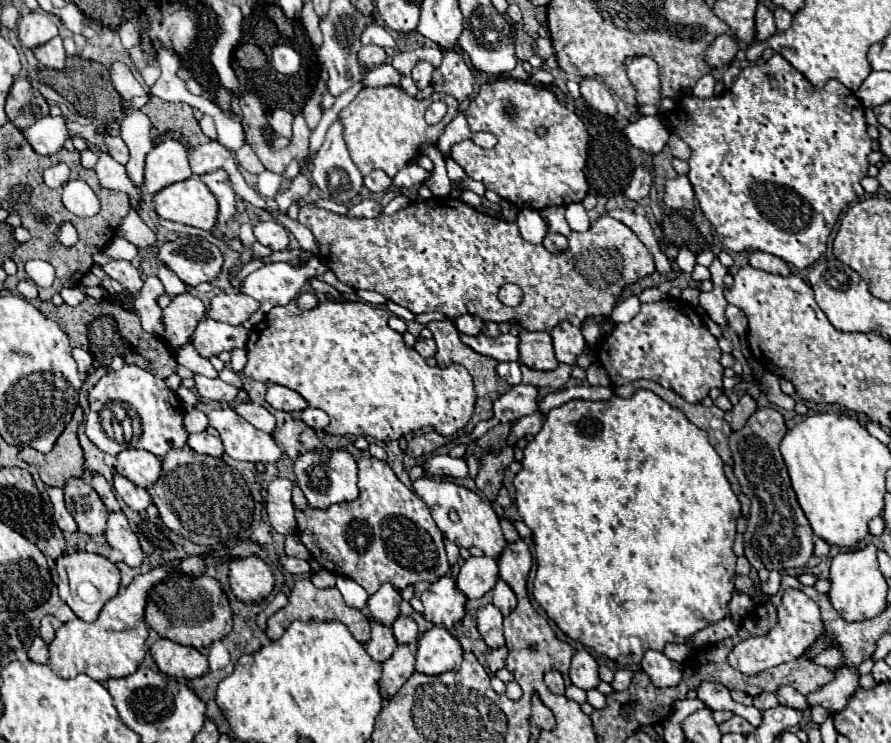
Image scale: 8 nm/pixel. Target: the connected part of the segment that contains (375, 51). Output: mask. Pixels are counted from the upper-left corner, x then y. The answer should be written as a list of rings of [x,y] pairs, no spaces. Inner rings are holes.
[[[365,45],[365,47],[361,47],[361,51],[359,51],[359,63],[363,65],[363,67],[379,67],[379,65],[383,65],[385,63],[385,49],[383,47],[379,47],[379,45]]]

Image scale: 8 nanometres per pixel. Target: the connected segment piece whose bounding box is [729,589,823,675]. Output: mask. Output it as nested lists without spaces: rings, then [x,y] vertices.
[[[785,589],[781,607],[777,611],[777,625],[763,637],[749,637],[741,643],[737,643],[729,653],[729,665],[741,673],[757,675],[773,665],[781,665],[787,661],[795,661],[805,649],[813,647],[817,637],[823,633],[823,621],[819,613],[819,605],[811,601],[803,591],[799,589]]]

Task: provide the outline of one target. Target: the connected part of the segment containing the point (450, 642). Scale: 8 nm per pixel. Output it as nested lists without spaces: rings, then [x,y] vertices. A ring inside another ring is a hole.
[[[431,627],[417,645],[415,669],[427,675],[439,675],[459,669],[463,661],[463,647],[445,627]]]

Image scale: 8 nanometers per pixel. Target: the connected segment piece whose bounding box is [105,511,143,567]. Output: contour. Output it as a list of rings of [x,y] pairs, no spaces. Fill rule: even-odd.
[[[123,511],[109,515],[105,539],[109,541],[109,545],[113,549],[119,549],[123,553],[123,561],[129,567],[139,567],[143,563],[143,551],[139,547],[139,541],[135,537],[135,533],[131,531]]]

